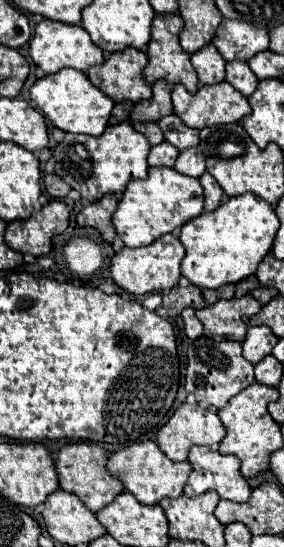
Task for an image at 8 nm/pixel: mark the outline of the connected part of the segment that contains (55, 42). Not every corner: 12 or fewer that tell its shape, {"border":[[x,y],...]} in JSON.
{"border":[[43,18],[29,54],[45,74],[105,60],[83,26]]}

